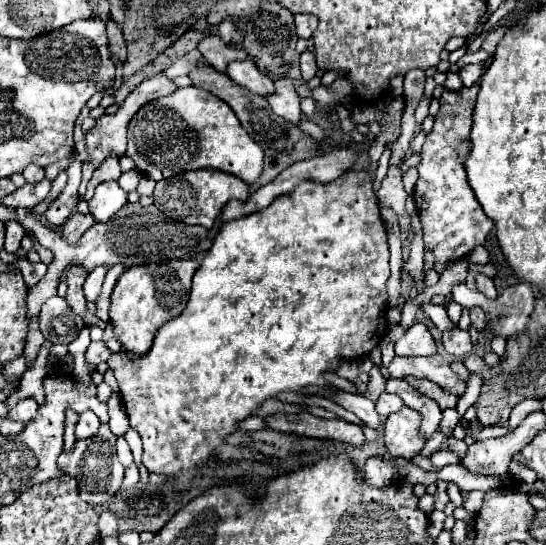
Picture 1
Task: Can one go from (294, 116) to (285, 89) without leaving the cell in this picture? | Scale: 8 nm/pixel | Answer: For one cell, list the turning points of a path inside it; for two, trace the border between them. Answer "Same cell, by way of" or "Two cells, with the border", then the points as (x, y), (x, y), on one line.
Same cell, by way of (294, 103)

